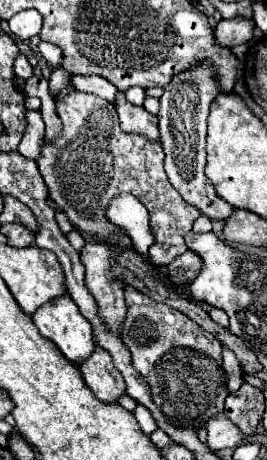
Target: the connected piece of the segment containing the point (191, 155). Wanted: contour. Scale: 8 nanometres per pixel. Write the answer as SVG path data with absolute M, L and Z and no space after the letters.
M203 58L199 64L179 72L173 76L171 84L163 88L163 96L159 98L159 142L165 152L165 172L175 190L183 196L183 200L195 206L201 214L211 220L227 220L235 210L231 204L221 200L215 194L213 184L203 174L205 170L205 134L207 134L207 116L209 106L219 94L219 78L215 76L215 66L211 60Z

